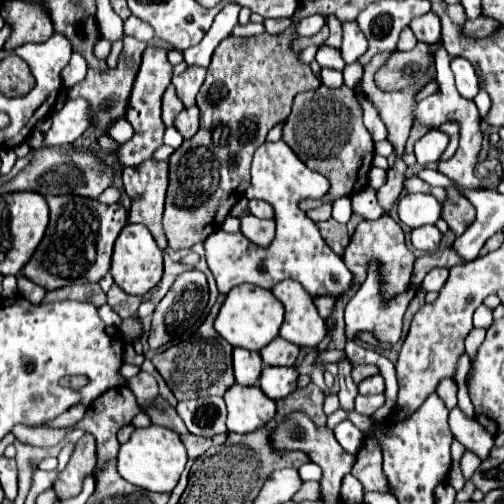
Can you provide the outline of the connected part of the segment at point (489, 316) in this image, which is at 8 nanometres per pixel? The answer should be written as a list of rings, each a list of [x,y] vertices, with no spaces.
[[[481,305],[481,311],[475,311],[475,315],[473,315],[473,323],[475,323],[475,327],[487,329],[493,323],[493,309]]]

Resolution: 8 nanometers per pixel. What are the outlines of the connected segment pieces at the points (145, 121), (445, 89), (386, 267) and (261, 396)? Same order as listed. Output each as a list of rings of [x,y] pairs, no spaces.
[[[147,47],[147,51],[143,53],[143,61],[139,67],[139,73],[135,77],[131,95],[129,95],[129,105],[127,105],[127,113],[125,119],[131,123],[133,127],[133,137],[121,145],[121,153],[117,153],[117,163],[121,167],[129,167],[129,165],[137,165],[143,163],[145,159],[151,157],[151,153],[163,145],[163,131],[165,125],[161,121],[161,97],[167,89],[167,85],[171,83],[171,65],[167,61],[167,51],[165,49],[157,49],[157,47]]]
[[[443,45],[435,53],[435,57],[437,57],[435,59],[435,65],[437,65],[437,81],[441,83],[441,91],[435,93],[435,95],[429,95],[423,101],[419,101],[417,111],[415,111],[415,119],[419,123],[423,123],[423,125],[429,125],[429,127],[439,127],[445,121],[457,121],[460,139],[455,155],[447,161],[440,161],[437,170],[444,174],[445,177],[449,177],[457,185],[457,191],[459,193],[465,193],[469,189],[495,189],[501,183],[501,177],[495,171],[491,171],[489,177],[483,179],[483,181],[473,175],[475,173],[475,165],[479,161],[479,153],[481,153],[481,141],[483,141],[483,135],[481,135],[481,129],[479,129],[479,123],[481,123],[479,111],[477,111],[477,107],[475,107],[473,101],[465,101],[457,93],[455,81],[453,81],[453,73],[451,73],[451,67],[449,67],[451,57],[449,57],[449,53],[445,53],[445,47]]]
[[[383,215],[381,219],[377,221],[369,221],[369,219],[363,219],[349,245],[345,247],[343,251],[343,263],[347,265],[347,269],[353,273],[353,285],[363,285],[365,277],[367,277],[367,267],[371,261],[377,261],[381,265],[381,281],[385,285],[385,289],[381,289],[381,295],[385,301],[391,301],[393,297],[397,297],[399,293],[407,291],[409,289],[409,283],[411,283],[411,275],[413,275],[413,263],[415,263],[415,255],[407,249],[407,245],[403,243],[403,231],[401,227],[389,219],[387,215]]]
[[[233,383],[225,391],[225,405],[227,405],[227,431],[233,433],[249,433],[275,415],[275,401],[271,401],[257,385],[243,387]]]

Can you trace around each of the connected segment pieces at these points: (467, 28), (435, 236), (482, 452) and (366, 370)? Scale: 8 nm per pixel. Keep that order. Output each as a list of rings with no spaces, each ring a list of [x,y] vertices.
[[[477,17],[477,19],[467,19],[465,21],[463,33],[471,39],[481,39],[481,37],[489,37],[497,27],[499,27],[497,21],[489,19],[489,17]]]
[[[423,225],[411,231],[411,243],[415,249],[435,251],[439,247],[439,241],[441,241],[441,233],[435,225]]]
[[[453,407],[449,411],[449,427],[453,437],[471,453],[475,453],[481,461],[485,461],[485,457],[489,457],[491,449],[493,449],[493,437],[489,437],[489,433],[477,425],[475,419],[465,417],[465,413],[461,413],[459,407]]]
[[[353,365],[353,371],[351,371],[355,383],[361,383],[363,379],[367,379],[371,375],[377,375],[377,373],[379,373],[379,369],[375,365]]]

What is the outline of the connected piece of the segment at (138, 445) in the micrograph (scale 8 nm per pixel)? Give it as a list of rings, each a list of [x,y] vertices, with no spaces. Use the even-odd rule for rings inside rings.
[[[149,425],[143,429],[135,429],[131,439],[121,445],[119,459],[117,459],[117,473],[125,481],[129,481],[141,489],[169,493],[177,485],[185,463],[187,463],[187,451],[185,451],[185,445],[181,443],[179,435],[167,427]]]

